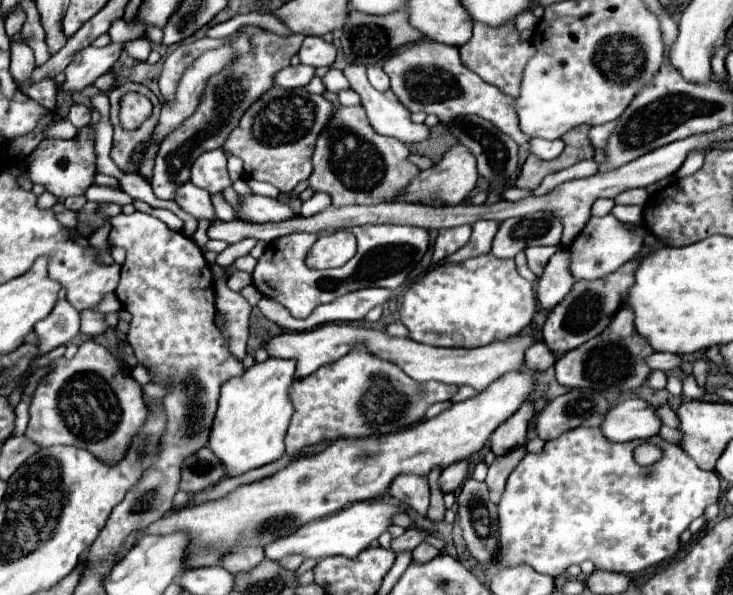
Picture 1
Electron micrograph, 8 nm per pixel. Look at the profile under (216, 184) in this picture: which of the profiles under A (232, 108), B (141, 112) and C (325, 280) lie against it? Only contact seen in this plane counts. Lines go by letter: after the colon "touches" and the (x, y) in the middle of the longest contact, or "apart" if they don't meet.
A: touches (197, 158)
B: apart
C: apart

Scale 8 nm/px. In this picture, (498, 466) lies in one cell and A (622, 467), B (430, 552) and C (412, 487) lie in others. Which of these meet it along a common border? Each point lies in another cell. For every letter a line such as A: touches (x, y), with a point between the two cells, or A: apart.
A: touches (508, 476)
B: apart
C: apart

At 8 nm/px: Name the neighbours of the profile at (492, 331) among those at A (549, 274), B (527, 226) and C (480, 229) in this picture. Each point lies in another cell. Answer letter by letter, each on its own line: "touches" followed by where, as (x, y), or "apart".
A: touches (535, 295)
B: touches (500, 257)
C: touches (467, 258)

